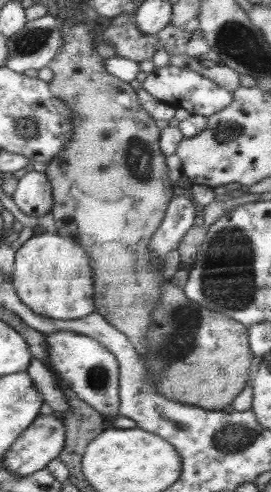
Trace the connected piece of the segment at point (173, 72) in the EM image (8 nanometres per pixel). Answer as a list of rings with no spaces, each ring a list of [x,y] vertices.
[[[175,66],[156,68],[148,75],[142,86],[155,98],[171,104],[173,108],[185,108],[193,115],[201,114],[201,116],[208,118],[223,110],[232,101],[229,88],[221,87],[203,75]]]

